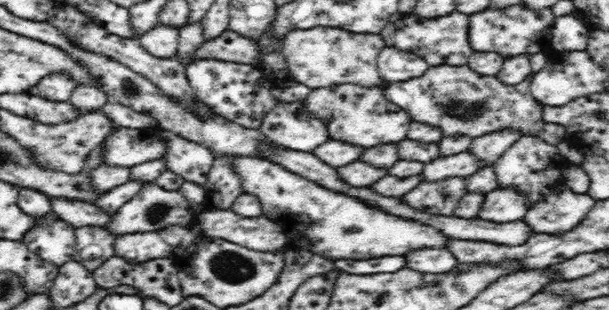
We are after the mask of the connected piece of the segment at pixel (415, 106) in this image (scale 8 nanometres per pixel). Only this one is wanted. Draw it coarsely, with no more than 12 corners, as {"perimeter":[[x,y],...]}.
{"perimeter":[[542,51],[515,86],[466,64],[383,86],[387,101],[443,137],[513,129],[558,147],[530,91]]}

